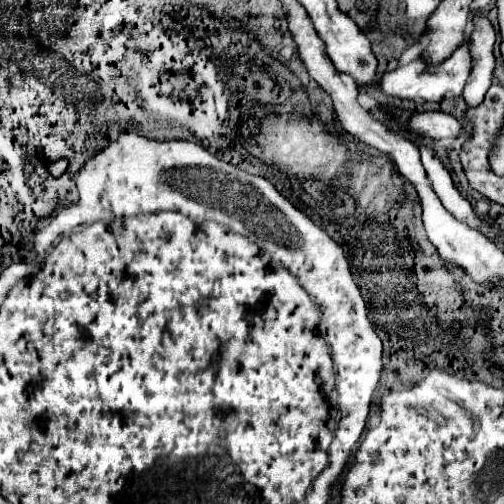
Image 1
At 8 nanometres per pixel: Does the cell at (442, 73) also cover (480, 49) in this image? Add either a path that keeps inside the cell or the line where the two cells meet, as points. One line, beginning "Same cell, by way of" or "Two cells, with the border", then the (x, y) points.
Two cells, with the border (461, 98), (463, 88), (465, 84), (468, 84), (468, 79), (470, 79), (472, 68), (472, 58), (467, 42)

